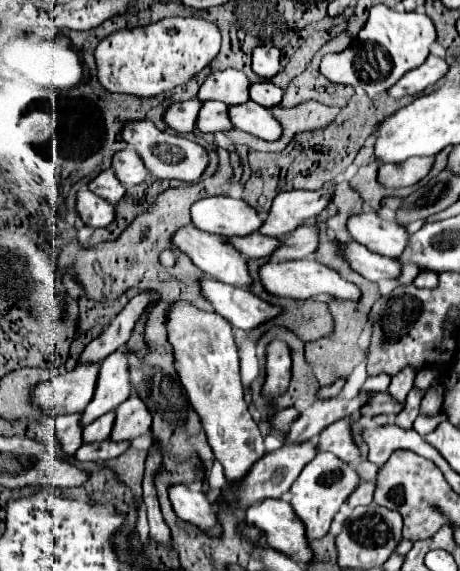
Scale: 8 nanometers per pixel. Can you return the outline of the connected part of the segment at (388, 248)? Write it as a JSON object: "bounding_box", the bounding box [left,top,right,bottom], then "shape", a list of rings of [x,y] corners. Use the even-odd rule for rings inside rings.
{"bounding_box":[347,212,409,258],"shape":[[[375,212],[351,214],[347,218],[347,230],[353,240],[389,258],[399,256],[401,250],[407,246],[409,238],[403,226],[389,220],[381,220]]]}

